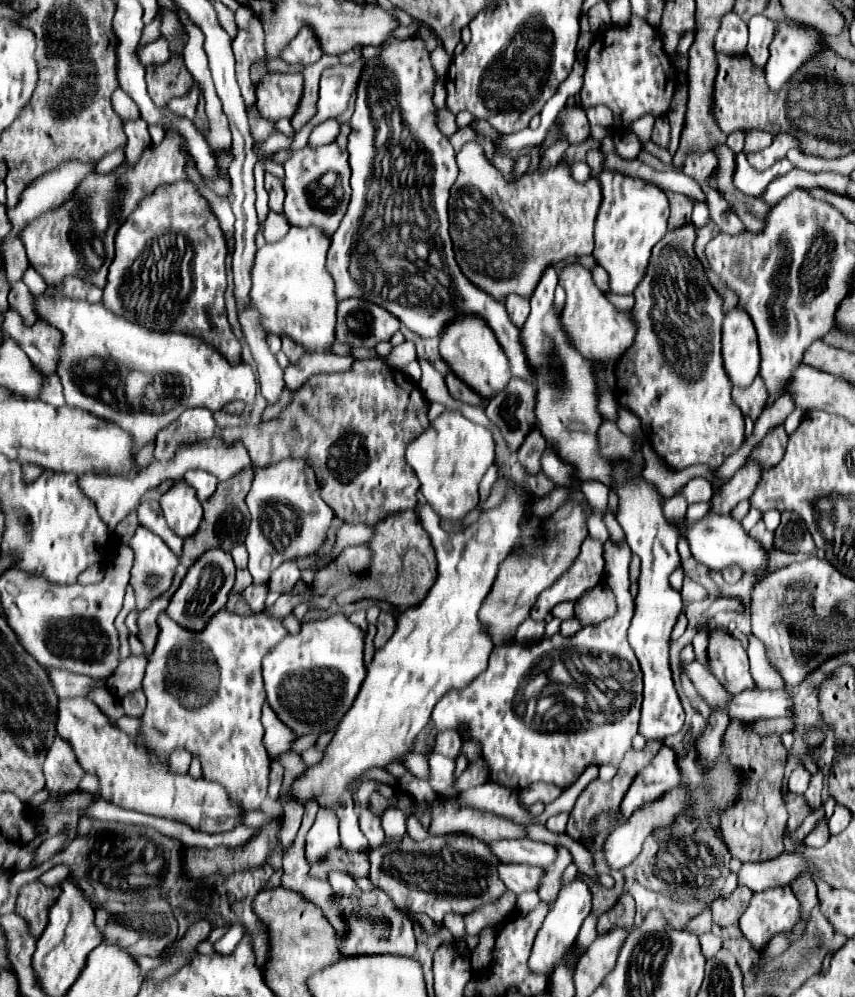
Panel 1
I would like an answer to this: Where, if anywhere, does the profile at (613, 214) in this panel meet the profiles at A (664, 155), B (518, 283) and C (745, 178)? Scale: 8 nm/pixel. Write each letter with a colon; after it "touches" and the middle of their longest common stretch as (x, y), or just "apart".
A: apart
B: touches (596, 215)
C: apart

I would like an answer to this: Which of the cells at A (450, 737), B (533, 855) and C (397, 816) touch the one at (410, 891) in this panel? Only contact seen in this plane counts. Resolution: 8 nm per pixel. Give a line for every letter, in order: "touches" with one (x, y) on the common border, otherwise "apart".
A: apart
B: touches (491, 852)
C: touches (395, 838)

